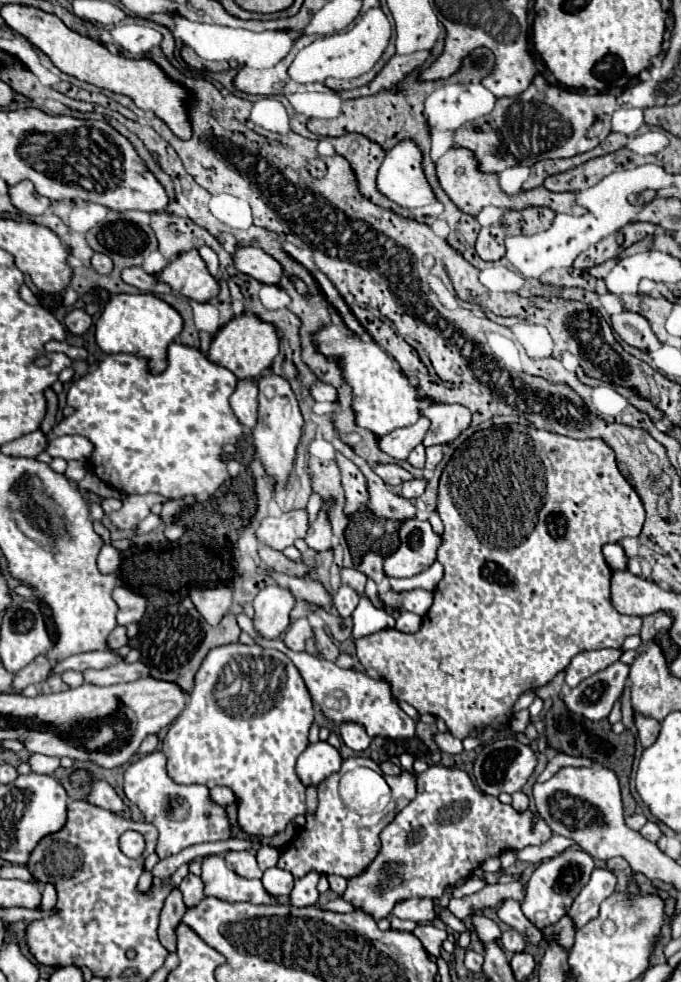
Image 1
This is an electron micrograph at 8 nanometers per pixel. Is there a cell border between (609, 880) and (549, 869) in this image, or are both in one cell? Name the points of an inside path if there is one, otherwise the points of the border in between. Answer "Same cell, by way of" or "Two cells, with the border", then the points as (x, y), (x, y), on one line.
Two cells, with the border (567, 915), (567, 911), (570, 911), (579, 891), (582, 891), (582, 888), (590, 881), (595, 868)

